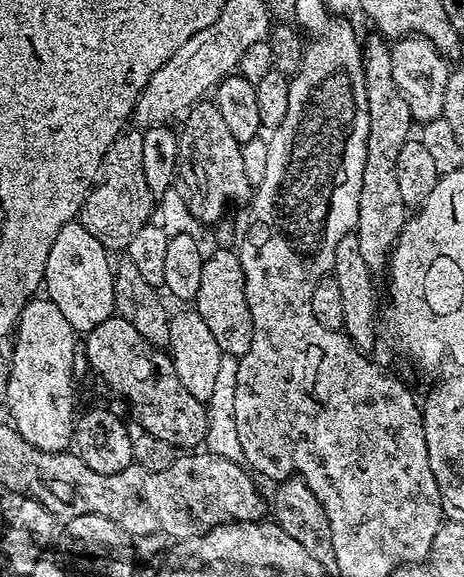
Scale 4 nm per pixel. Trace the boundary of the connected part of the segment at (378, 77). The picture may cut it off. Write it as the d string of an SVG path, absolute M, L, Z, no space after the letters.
M375 36L362 45L366 99L370 103L370 135L366 143L366 168L362 171L362 192L358 195L358 223L354 236L358 239L362 259L366 259L366 267L370 267L373 274L380 275L385 272L392 248L396 246L396 240L402 235L410 216L409 206L402 203L398 188L398 155L413 136L414 122L398 87L394 87L389 42L383 36Z

